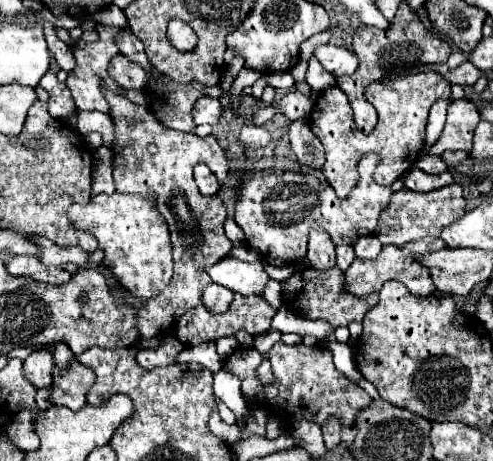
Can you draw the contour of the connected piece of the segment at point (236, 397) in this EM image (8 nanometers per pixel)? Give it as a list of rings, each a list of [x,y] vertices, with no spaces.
[[[230,371],[214,373],[214,393],[234,411],[238,421],[246,421],[250,411],[248,411],[246,401],[240,393],[240,383],[242,381],[236,375],[232,375]]]

